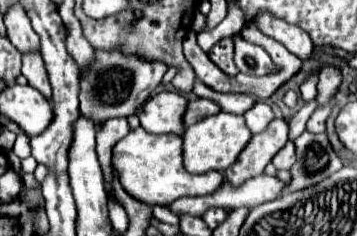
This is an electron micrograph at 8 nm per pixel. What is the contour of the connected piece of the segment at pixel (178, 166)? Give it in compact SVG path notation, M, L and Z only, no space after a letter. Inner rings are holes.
M143 127L129 131L129 135L113 147L113 167L125 191L129 191L133 199L141 199L149 205L169 205L185 195L209 195L223 181L219 171L209 171L205 175L191 175L185 171L181 163L181 135L153 135Z

